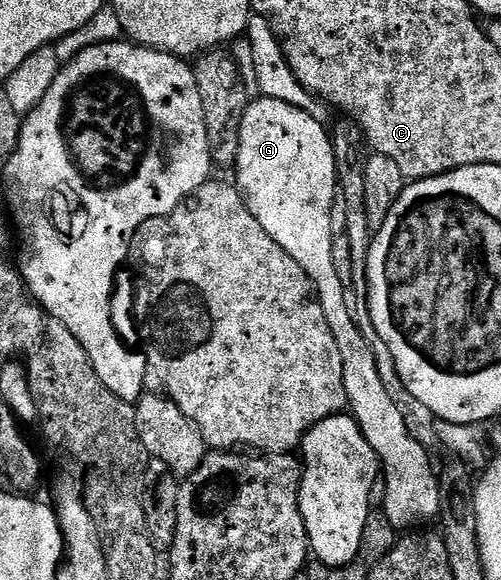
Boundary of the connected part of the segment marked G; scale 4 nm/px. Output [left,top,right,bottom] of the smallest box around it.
[233,97,439,529]

